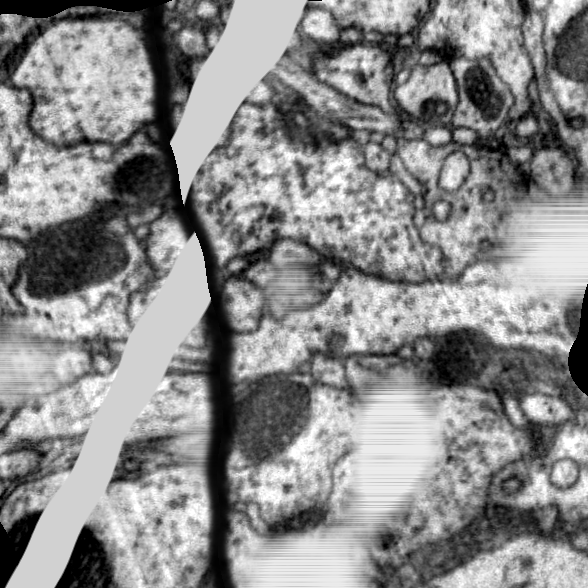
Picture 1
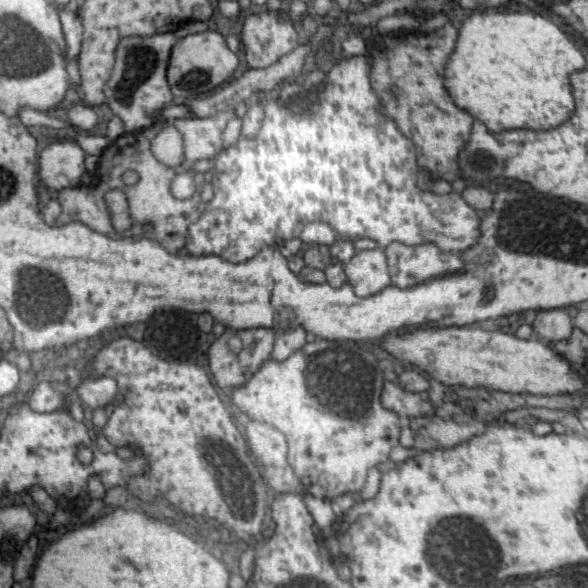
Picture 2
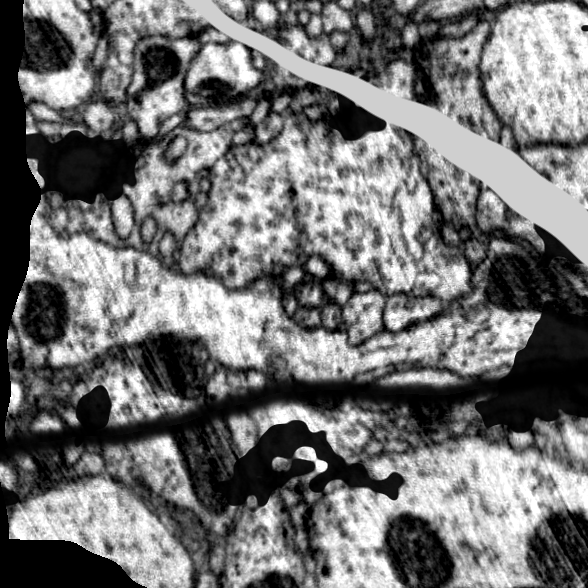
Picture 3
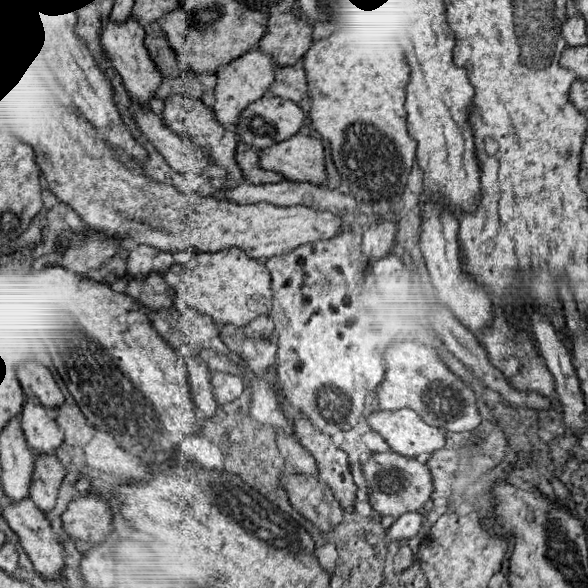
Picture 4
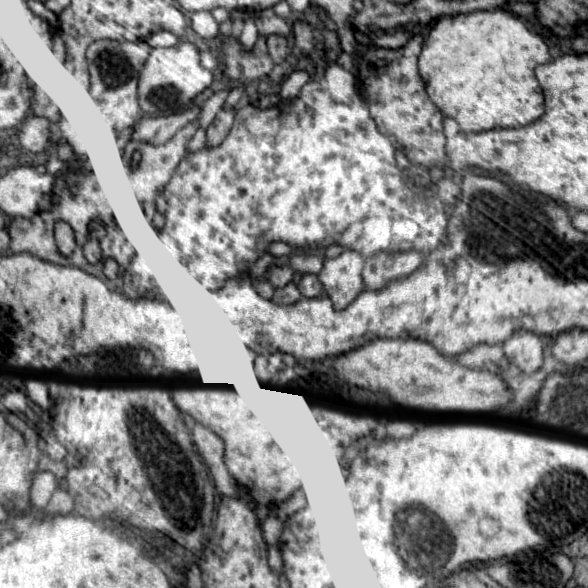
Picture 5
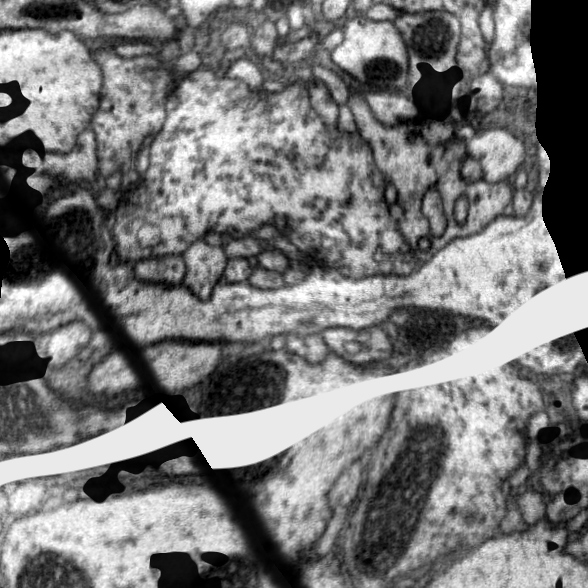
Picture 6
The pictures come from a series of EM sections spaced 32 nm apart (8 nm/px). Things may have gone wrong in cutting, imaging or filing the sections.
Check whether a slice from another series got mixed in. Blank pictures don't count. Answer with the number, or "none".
4

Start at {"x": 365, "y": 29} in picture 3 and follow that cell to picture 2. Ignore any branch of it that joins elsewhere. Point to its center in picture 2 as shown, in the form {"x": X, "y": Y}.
{"x": 322, "y": 4}

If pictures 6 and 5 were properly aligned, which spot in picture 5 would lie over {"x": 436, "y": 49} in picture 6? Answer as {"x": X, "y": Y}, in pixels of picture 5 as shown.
{"x": 110, "y": 77}

